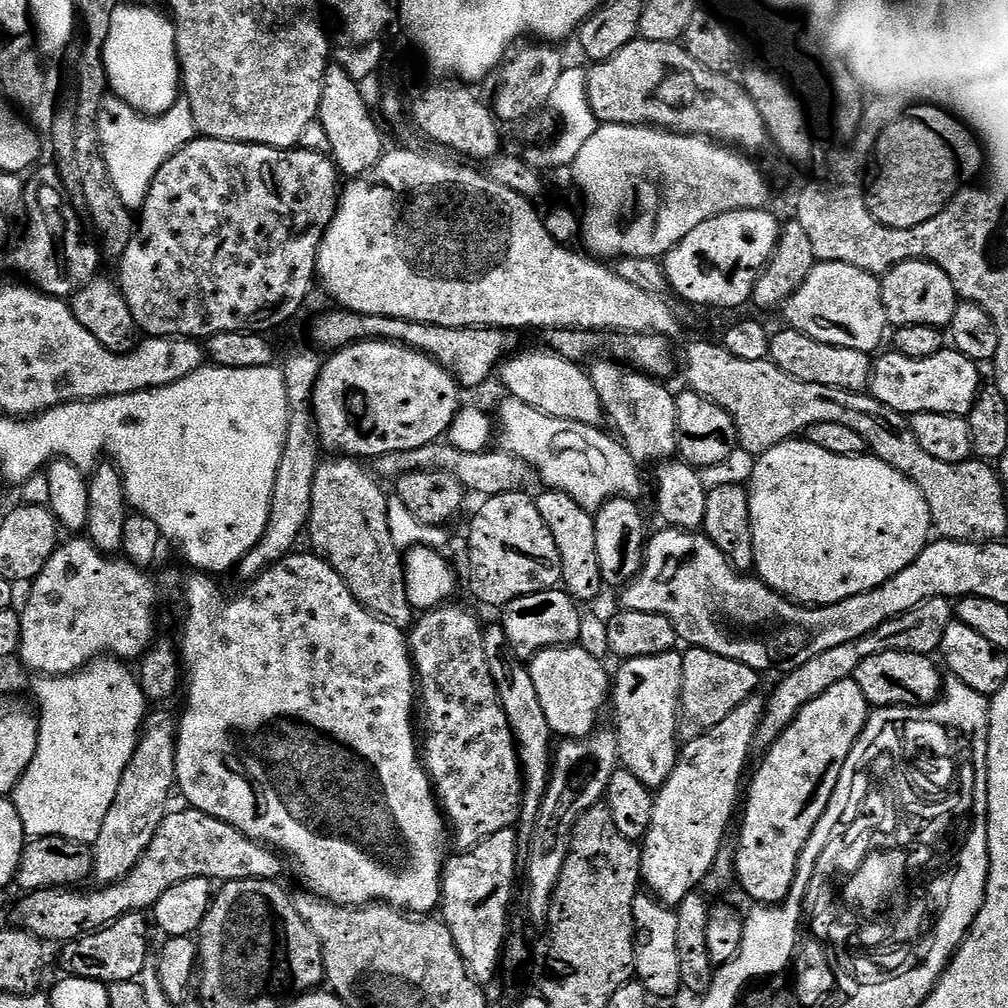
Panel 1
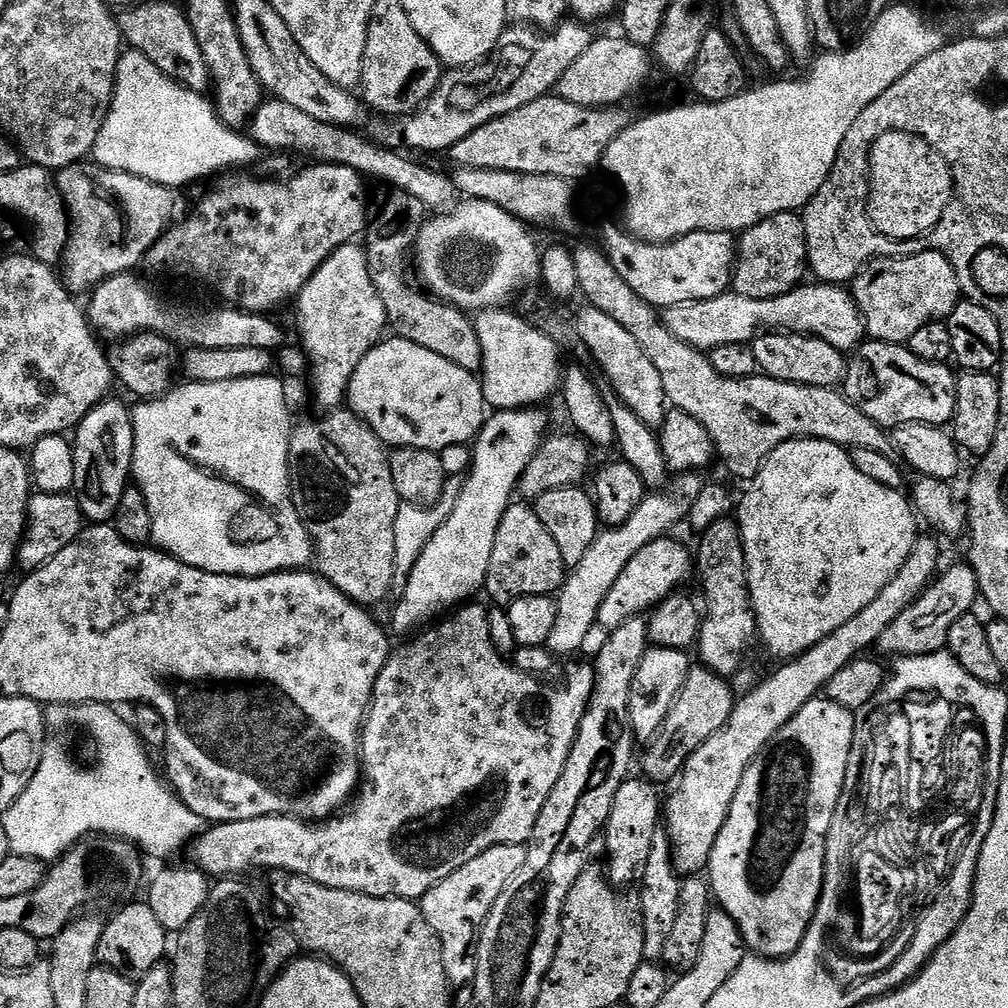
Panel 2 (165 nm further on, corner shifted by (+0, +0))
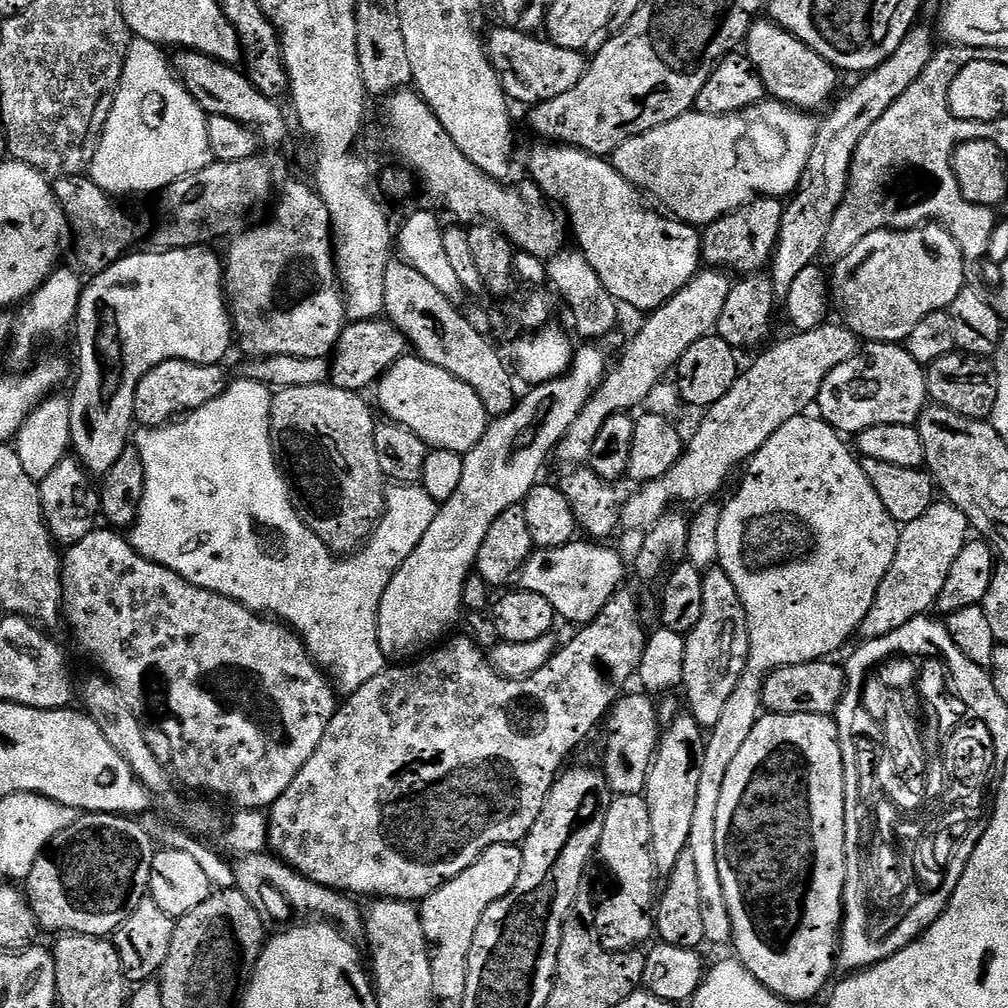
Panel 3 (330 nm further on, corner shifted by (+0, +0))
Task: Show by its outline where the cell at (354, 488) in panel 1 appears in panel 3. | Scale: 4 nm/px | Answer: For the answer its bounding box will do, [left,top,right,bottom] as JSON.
[272,382,386,554]

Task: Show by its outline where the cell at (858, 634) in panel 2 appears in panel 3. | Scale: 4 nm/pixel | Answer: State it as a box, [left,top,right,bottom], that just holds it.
[859,502,970,639]

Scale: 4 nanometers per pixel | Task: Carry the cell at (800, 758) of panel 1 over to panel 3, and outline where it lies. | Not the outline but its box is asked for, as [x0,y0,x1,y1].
[714,712,850,1004]

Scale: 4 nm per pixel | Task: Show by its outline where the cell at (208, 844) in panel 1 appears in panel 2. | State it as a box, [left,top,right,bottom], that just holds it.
[191,602,596,901]

